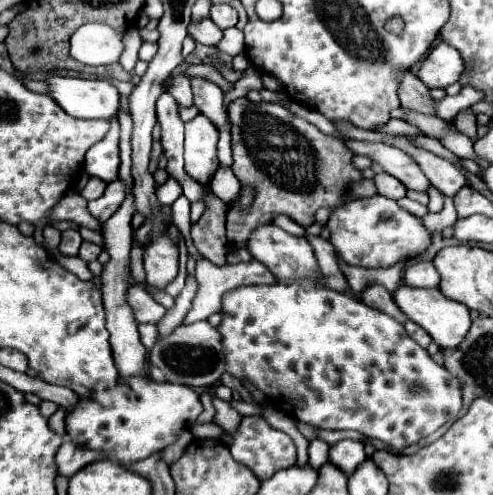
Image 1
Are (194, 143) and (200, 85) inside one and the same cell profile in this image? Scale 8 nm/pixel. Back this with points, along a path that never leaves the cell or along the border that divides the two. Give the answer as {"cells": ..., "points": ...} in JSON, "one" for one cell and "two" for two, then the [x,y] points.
{"cells":"two","points":[[200,113],[204,114],[207,118],[209,118],[209,120],[211,120],[211,122],[213,122],[213,124],[215,124],[215,126],[219,129]]}

